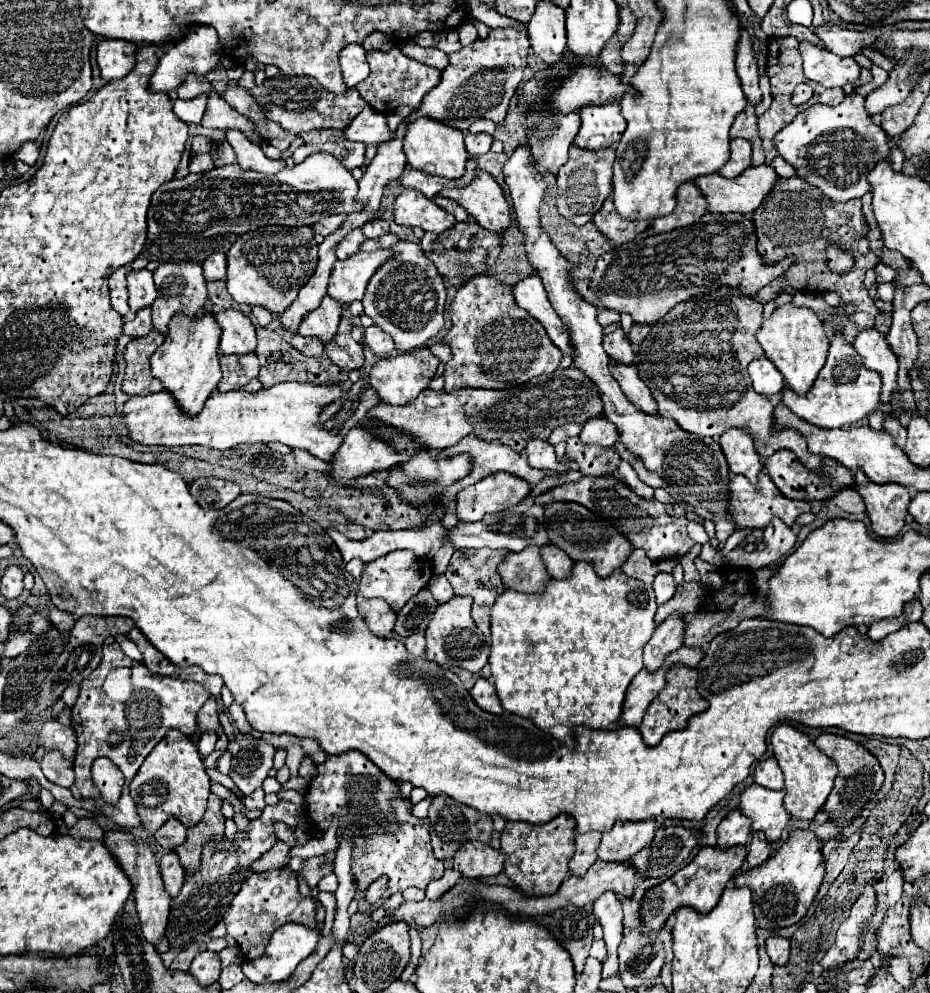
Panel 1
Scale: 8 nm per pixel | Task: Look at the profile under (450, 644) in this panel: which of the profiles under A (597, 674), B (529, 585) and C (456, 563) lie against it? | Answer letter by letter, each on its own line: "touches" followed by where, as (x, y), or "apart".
A: touches (489, 651)
B: apart
C: touches (471, 616)

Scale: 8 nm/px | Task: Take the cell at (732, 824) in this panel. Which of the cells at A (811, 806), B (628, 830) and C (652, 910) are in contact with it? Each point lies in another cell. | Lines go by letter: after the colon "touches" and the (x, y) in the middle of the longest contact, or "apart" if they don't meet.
A: apart
B: apart
C: touches (731, 847)

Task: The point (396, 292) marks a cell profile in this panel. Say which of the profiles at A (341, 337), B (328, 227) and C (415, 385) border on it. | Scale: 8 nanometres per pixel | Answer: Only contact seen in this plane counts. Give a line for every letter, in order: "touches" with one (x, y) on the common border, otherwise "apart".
A: apart
B: apart
C: touches (412, 349)

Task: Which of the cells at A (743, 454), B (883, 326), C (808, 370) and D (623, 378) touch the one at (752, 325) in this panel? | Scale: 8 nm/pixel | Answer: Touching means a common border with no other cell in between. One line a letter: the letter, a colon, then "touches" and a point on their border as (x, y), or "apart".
A: touches (746, 434)
B: apart
C: touches (757, 338)
D: touches (647, 387)

